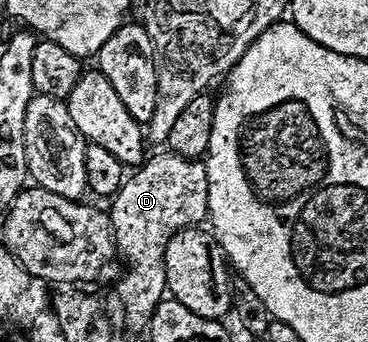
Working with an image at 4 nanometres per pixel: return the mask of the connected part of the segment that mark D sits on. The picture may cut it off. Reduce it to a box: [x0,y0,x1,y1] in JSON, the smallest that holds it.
[110,149,208,324]

